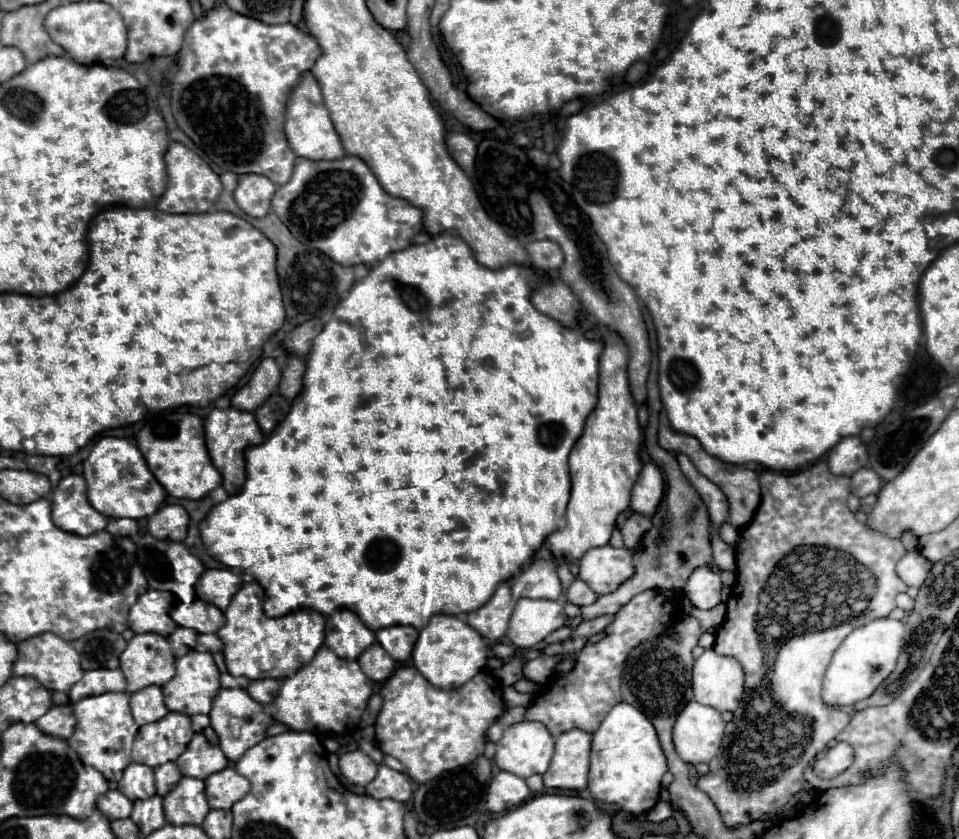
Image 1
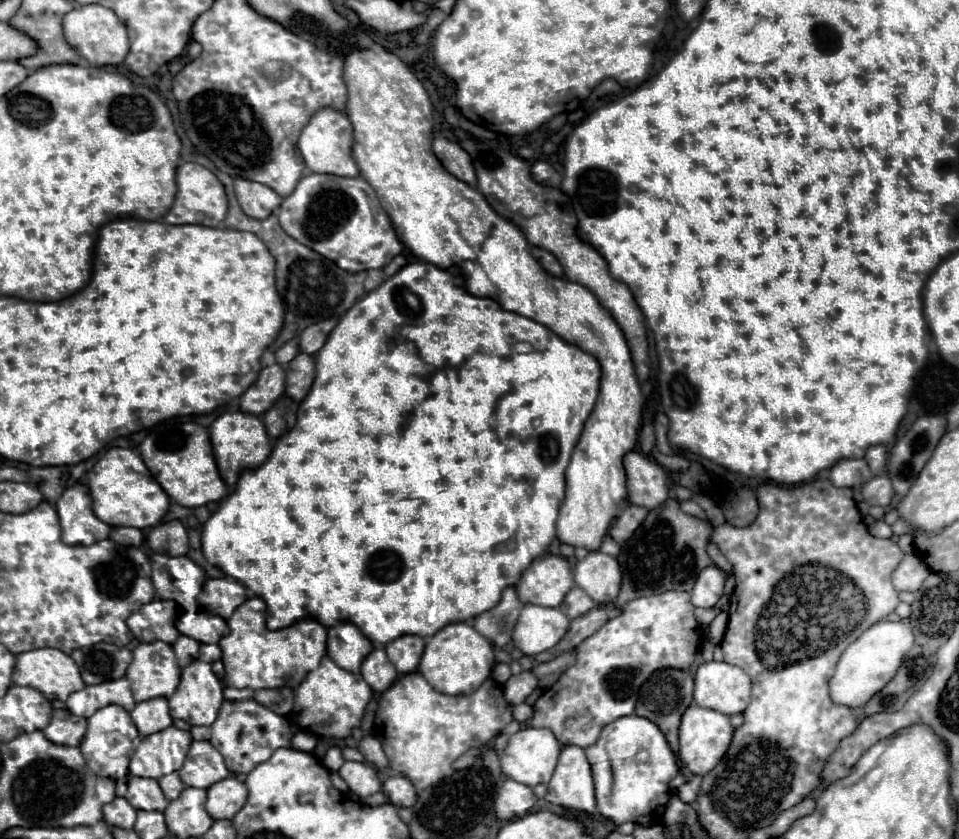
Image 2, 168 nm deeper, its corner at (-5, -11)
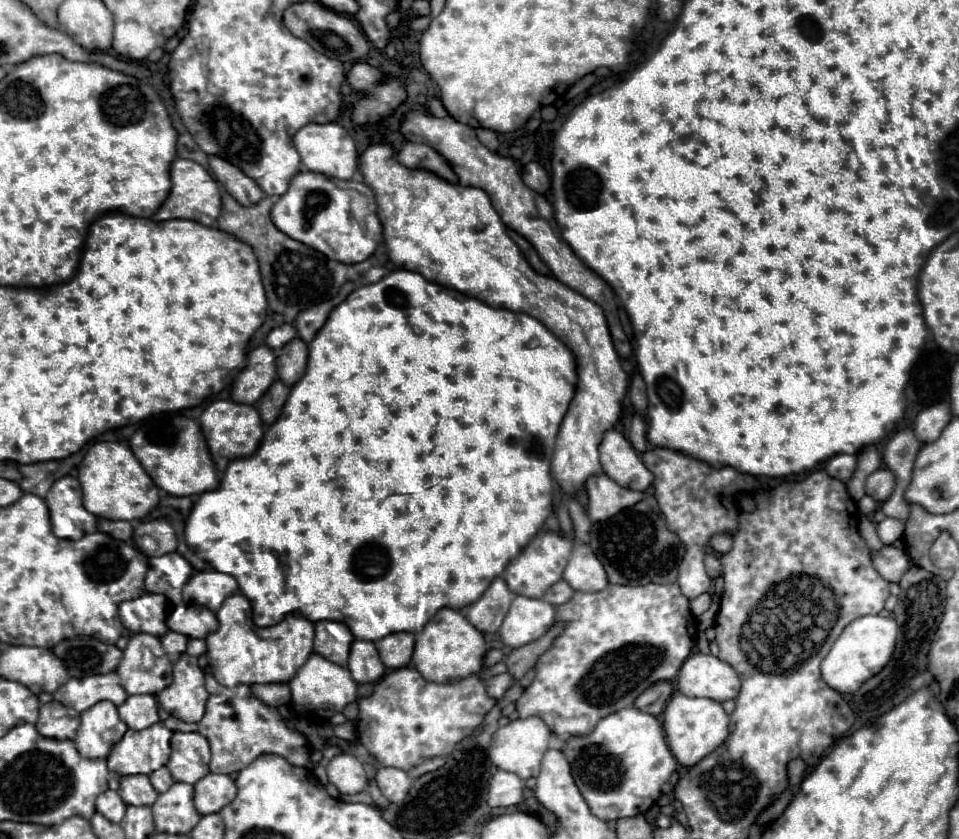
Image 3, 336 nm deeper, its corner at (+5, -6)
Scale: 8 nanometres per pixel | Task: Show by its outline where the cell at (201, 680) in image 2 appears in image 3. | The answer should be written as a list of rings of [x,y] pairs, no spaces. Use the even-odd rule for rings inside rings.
[[[182,653],[174,663],[174,681],[158,693],[158,701],[168,715],[186,723],[198,723],[204,715],[206,699],[204,673],[198,667],[196,657]]]

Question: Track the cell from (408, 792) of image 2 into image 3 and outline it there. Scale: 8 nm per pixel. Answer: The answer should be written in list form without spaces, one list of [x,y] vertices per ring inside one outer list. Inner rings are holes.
[[[380,767],[376,771],[376,783],[390,803],[404,801],[408,789],[412,787],[412,779],[408,777],[408,773],[396,767]]]

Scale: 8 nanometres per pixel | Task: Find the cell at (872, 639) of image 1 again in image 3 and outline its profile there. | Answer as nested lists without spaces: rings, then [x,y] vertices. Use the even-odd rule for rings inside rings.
[[[882,615],[856,617],[856,621],[844,627],[844,633],[836,639],[830,653],[822,661],[824,681],[840,693],[856,693],[856,689],[864,681],[868,681],[876,673],[880,673],[880,669],[886,667],[886,663],[894,653],[896,635],[898,635],[898,623],[894,621],[894,617],[882,617]]]

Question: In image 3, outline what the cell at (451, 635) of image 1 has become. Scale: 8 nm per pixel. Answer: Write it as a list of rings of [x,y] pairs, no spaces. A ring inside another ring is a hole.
[[[440,609],[416,635],[416,649],[412,655],[412,663],[426,681],[444,683],[478,673],[482,669],[484,653],[486,653],[486,643],[482,633],[466,617],[462,617],[460,611]]]

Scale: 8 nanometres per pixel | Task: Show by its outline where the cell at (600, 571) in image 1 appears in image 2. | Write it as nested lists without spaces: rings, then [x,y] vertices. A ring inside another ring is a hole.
[[[588,552],[584,560],[578,562],[574,580],[596,604],[614,602],[622,584],[622,570],[618,570],[618,560],[604,552]]]

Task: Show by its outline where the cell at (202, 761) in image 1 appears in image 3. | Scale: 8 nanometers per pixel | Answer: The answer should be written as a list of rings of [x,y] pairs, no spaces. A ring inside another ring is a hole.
[[[174,733],[170,747],[172,753],[166,767],[174,781],[194,785],[200,777],[210,773],[210,747],[200,733]]]

